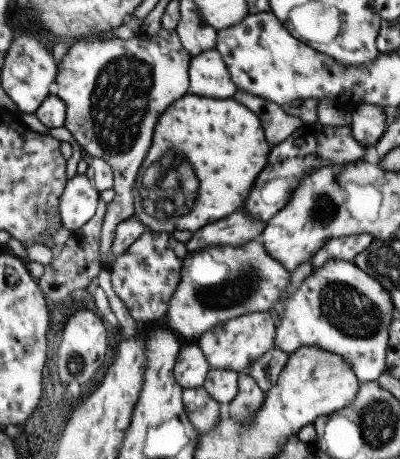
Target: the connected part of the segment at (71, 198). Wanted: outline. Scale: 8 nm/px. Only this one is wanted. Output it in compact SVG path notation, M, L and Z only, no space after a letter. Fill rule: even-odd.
M75 174L66 181L59 196L59 215L63 227L72 231L80 228L95 213L99 192L86 175Z

